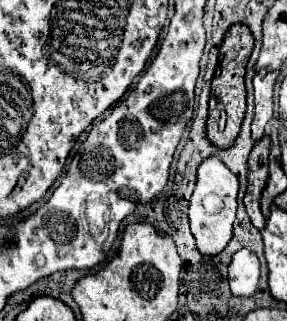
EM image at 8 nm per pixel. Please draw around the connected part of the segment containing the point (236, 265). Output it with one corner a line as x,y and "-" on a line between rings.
241,249
229,263
229,289
235,297
251,297
259,281
259,259
253,251

